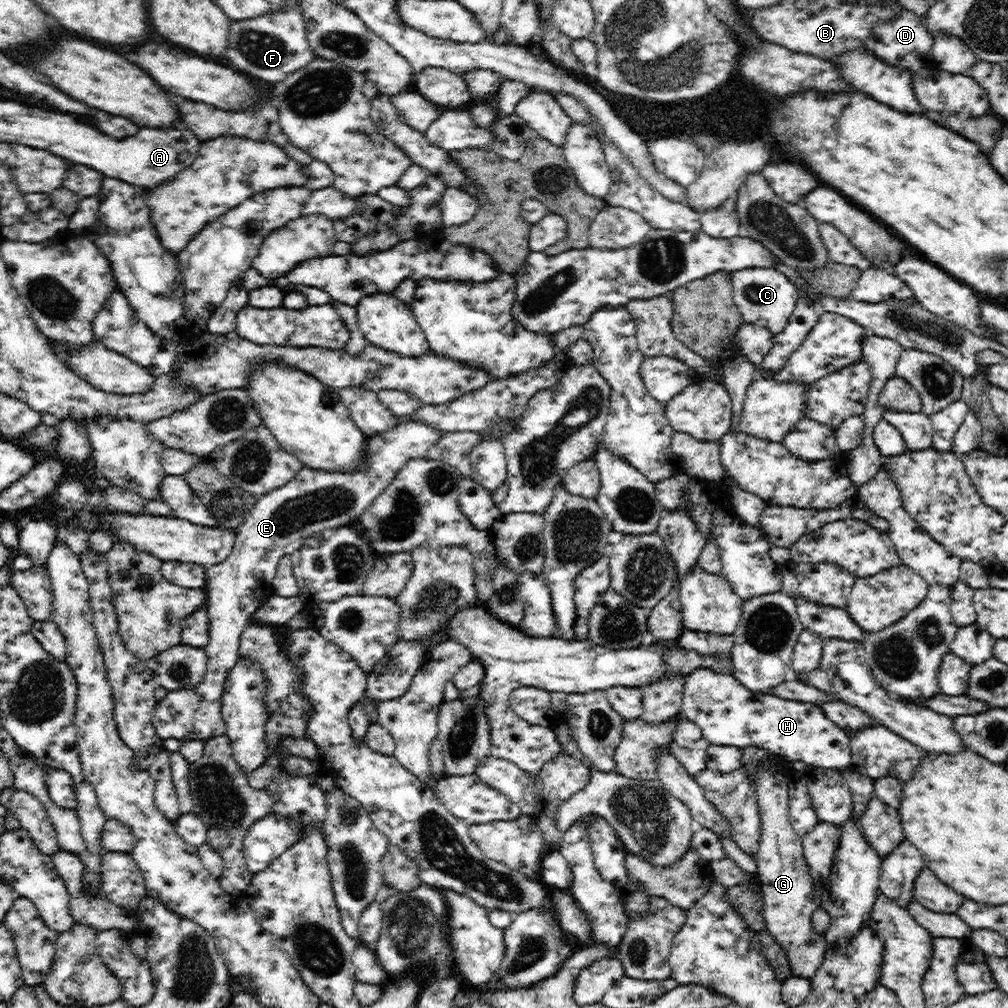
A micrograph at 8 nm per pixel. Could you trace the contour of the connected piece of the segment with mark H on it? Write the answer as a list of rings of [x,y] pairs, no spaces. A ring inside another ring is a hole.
[[[698,668],[684,678],[680,713],[698,725],[710,745],[759,746],[786,761],[801,760],[804,764],[825,769],[849,769],[851,763],[848,732],[826,718],[818,706],[772,694],[752,692],[732,674]]]

